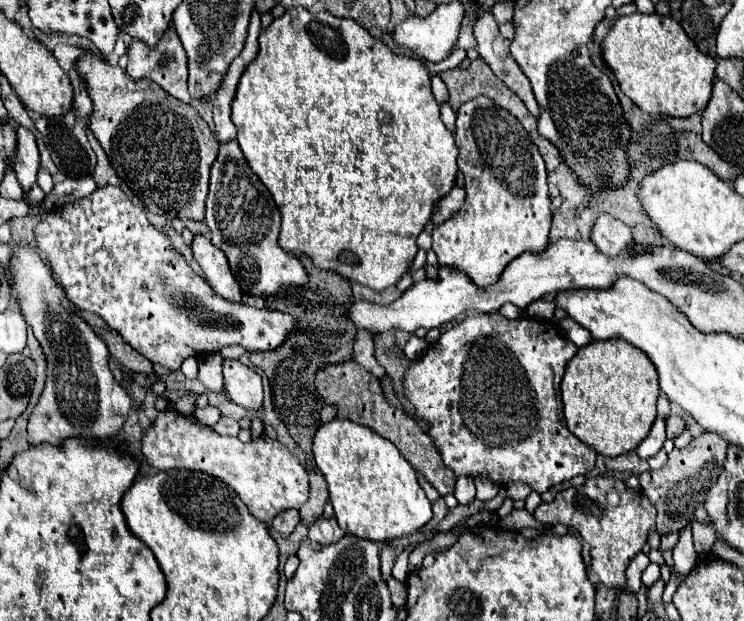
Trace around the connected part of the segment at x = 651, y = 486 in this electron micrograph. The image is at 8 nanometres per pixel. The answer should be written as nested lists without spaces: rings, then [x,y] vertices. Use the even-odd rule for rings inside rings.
[[[704,432],[702,436],[694,438],[686,448],[682,448],[682,450],[674,448],[668,454],[668,462],[664,468],[646,470],[638,476],[640,484],[642,484],[642,492],[648,494],[650,502],[658,510],[656,528],[660,530],[660,534],[672,532],[672,530],[688,524],[686,520],[690,520],[694,516],[694,510],[698,506],[696,502],[704,502],[704,496],[712,488],[712,484],[718,480],[724,460],[726,460],[726,448],[728,446],[720,436],[716,436],[712,432]]]

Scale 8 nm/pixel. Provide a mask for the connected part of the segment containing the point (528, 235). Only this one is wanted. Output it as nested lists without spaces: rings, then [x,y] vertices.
[[[476,96],[474,100],[462,104],[456,112],[456,146],[460,150],[458,170],[466,178],[466,200],[454,218],[434,228],[432,250],[436,252],[442,266],[460,268],[472,278],[474,284],[490,286],[500,278],[510,260],[522,252],[542,252],[548,246],[552,210],[546,168],[538,148],[532,144],[522,124],[504,108],[496,106],[488,96]]]

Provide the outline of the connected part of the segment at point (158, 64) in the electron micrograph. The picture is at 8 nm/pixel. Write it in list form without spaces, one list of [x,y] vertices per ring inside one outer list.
[[[168,28],[164,32],[164,36],[160,38],[156,48],[148,48],[146,44],[142,44],[140,40],[132,40],[130,48],[128,48],[128,68],[126,68],[130,78],[150,78],[152,82],[156,82],[160,88],[164,88],[170,96],[178,98],[180,102],[188,104],[190,94],[186,90],[186,78],[188,78],[188,68],[186,68],[186,54],[184,48],[176,36],[176,32],[172,28]]]

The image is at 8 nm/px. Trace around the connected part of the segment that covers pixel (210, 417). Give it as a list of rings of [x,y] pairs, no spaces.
[[[206,406],[206,408],[198,410],[198,418],[200,418],[204,424],[214,426],[214,424],[218,422],[218,418],[220,418],[220,410],[218,410],[216,406]]]

